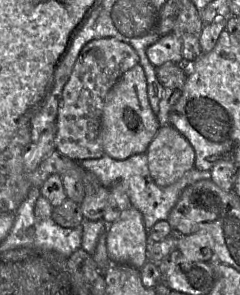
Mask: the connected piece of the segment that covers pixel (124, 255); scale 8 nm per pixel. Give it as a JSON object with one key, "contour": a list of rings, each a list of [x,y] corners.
{"contour":[[[135,207],[123,211],[119,218],[107,227],[107,252],[112,264],[128,264],[140,269],[147,262],[149,231],[145,228],[143,215]]]}

